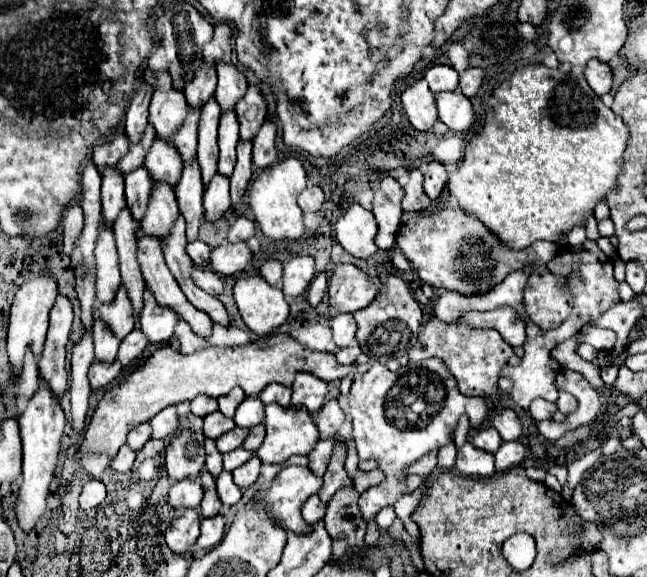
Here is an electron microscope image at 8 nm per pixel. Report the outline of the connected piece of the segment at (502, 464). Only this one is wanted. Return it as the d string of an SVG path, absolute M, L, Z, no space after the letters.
M502 442L502 446L494 454L496 456L496 470L504 472L504 470L516 466L518 462L522 462L524 454L526 454L526 448L520 442Z

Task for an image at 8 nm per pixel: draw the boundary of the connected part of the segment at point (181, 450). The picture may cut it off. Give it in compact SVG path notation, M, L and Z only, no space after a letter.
M182 430L178 436L174 436L166 448L166 470L168 476L174 480L184 480L186 476L196 478L204 470L204 434L200 430Z

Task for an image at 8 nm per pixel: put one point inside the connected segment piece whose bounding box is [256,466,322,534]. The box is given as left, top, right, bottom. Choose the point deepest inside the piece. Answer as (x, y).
(294, 484)

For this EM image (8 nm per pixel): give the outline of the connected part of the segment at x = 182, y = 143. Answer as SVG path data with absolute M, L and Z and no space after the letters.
M188 108L188 116L184 124L178 128L178 132L172 136L174 146L182 154L182 160L192 160L196 156L196 128L198 128L198 118L200 118L200 108Z

